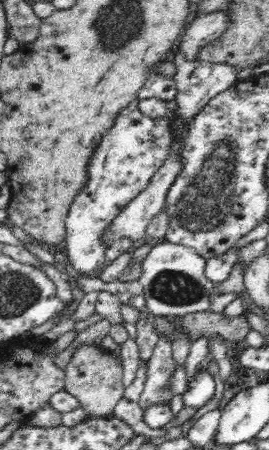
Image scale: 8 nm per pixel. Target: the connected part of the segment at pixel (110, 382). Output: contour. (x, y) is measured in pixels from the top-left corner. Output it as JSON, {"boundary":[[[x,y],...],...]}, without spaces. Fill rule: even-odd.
{"boundary":[[[80,344],[74,351],[71,360],[65,367],[65,389],[78,398],[82,409],[87,416],[110,416],[114,406],[124,395],[122,382],[122,363],[120,357],[114,358],[112,354],[102,352],[98,345]]]}

